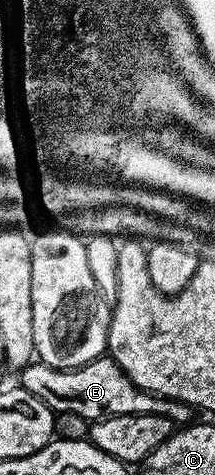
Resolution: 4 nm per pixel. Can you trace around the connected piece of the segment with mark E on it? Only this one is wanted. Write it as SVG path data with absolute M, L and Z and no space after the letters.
M102 357L74 371L56 371L46 363L34 361L27 367L20 368L20 386L24 387L39 401L46 403L54 413L61 411L65 415L78 415L81 419L96 421L120 415L162 415L174 425L188 425L194 422L194 408L185 403L176 403L174 399L163 399L152 395L150 391L140 391L119 369L115 360Z

